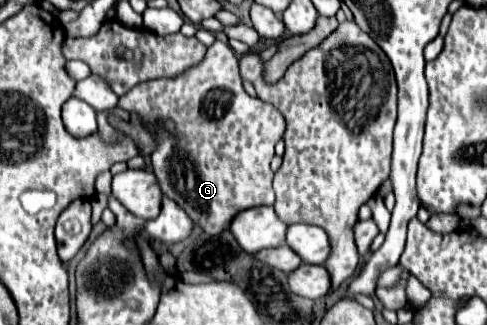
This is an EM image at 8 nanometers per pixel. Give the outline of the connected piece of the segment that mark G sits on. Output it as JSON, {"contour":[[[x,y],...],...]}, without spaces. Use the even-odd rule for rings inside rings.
{"contour":[[[215,41],[207,49],[207,55],[199,67],[193,67],[191,71],[175,79],[139,83],[127,95],[119,97],[117,109],[127,111],[129,115],[135,113],[141,119],[143,127],[155,135],[157,145],[151,153],[151,167],[163,195],[167,195],[181,209],[185,209],[185,213],[191,215],[193,223],[199,225],[205,233],[221,233],[239,211],[275,203],[275,193],[271,187],[273,171],[269,163],[275,155],[275,143],[285,131],[285,119],[269,103],[253,99],[245,93],[239,77],[239,63],[229,45]],[[169,119],[175,123],[175,135],[167,131],[165,123]]]}

